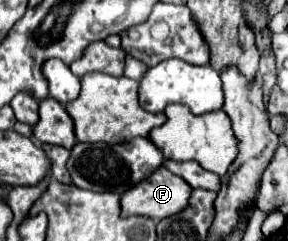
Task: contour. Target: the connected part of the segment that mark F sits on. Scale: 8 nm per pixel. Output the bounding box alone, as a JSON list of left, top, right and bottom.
[122,167,190,221]

